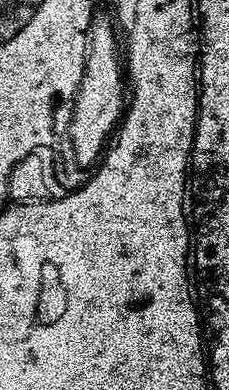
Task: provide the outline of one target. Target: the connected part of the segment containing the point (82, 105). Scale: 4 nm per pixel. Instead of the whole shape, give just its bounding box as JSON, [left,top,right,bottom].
[72,16,127,169]

